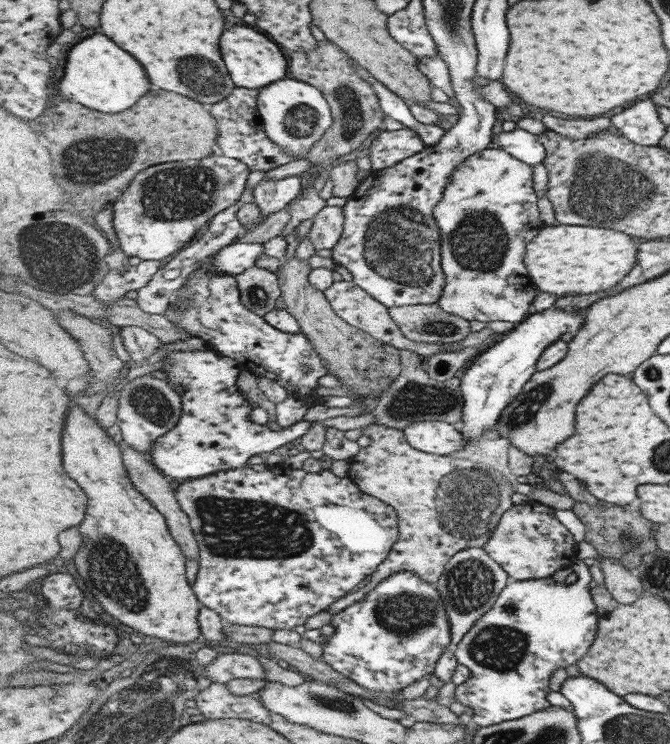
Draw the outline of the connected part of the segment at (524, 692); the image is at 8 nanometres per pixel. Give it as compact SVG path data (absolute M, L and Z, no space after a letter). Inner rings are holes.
M580 564L578 573L578 580L569 585L555 582L551 577L512 581L499 595L496 606L467 632L457 646L455 655L458 662L469 667L473 676L458 686L456 700L474 711L472 720L479 727L499 725L551 708L547 693L551 692L551 678L555 670L569 668L570 664L577 665L597 640L600 619L591 595L592 589L589 588L592 574L585 564Z

